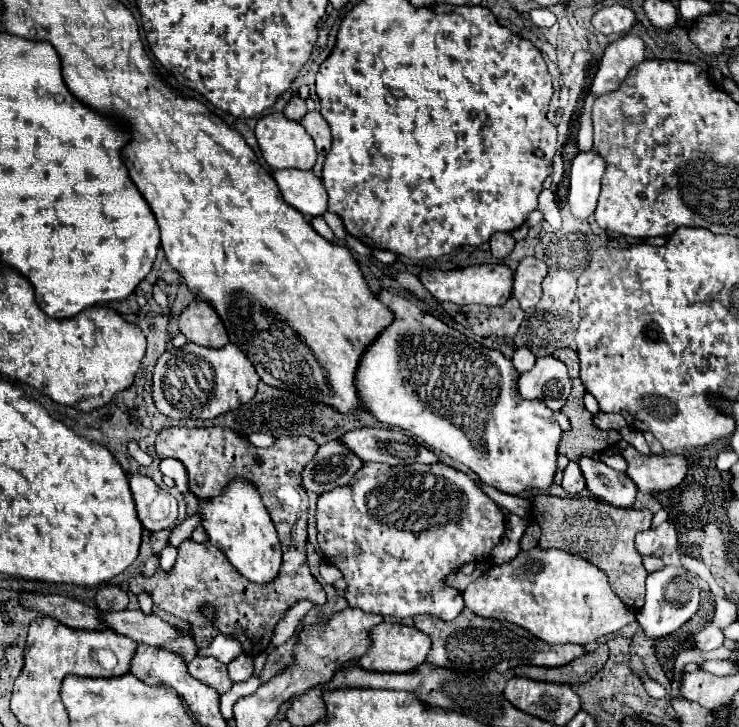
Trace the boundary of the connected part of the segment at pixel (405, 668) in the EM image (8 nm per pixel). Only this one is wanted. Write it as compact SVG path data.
M382 622L376 628L370 630L370 648L368 652L358 660L358 666L372 670L372 672L410 672L418 668L430 650L430 638L424 636L414 626L402 626L402 624L392 624L392 622Z

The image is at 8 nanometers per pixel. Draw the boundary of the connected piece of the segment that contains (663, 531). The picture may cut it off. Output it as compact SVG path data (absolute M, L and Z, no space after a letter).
M670 520L656 530L646 530L636 536L636 550L640 552L640 556L662 558L666 554L672 554L676 548L678 548L678 536Z

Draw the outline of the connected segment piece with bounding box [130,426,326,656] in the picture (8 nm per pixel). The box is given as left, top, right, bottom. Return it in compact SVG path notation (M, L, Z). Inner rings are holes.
M164 428L156 442L156 454L160 458L180 460L190 476L190 492L196 498L216 498L222 494L232 478L248 478L262 496L262 502L280 536L284 562L280 574L270 584L254 584L246 580L238 570L228 564L228 558L210 542L198 544L184 540L178 548L178 560L170 572L156 570L154 576L130 578L130 590L134 594L148 592L158 608L176 614L192 622L192 638L198 646L208 646L218 632L240 640L248 656L256 656L268 648L274 626L284 616L288 606L298 600L310 600L316 606L326 602L326 592L318 580L310 574L306 564L306 520L308 520L308 494L302 486L302 470L316 454L318 446L306 436L282 436L272 448L256 448L246 436L232 432L230 428ZM208 602L216 606L216 624L212 626L200 612L200 606Z

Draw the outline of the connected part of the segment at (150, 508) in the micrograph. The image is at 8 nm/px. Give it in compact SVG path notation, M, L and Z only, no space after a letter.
M130 474L130 490L134 494L136 512L148 532L168 530L178 518L178 504L172 494L154 484L152 478Z

